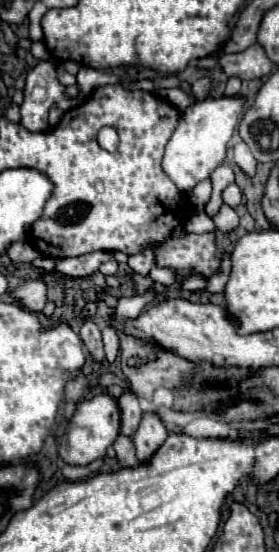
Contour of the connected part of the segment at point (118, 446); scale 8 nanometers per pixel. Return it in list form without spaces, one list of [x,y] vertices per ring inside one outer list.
[[[119,436],[113,444],[115,452],[117,452],[117,460],[123,468],[133,468],[137,466],[137,458],[135,458],[135,446],[133,446],[133,440],[127,438],[127,436]]]

